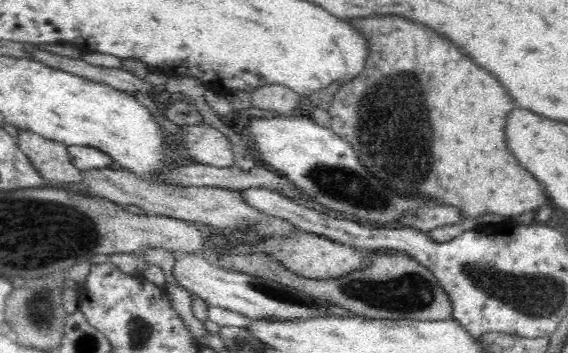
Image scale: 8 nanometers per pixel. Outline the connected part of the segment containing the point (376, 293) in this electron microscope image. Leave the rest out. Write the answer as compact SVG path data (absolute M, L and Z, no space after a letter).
M230 251L217 256L221 265L250 275L257 275L288 287L299 289L313 297L327 299L333 305L347 308L356 316L375 319L447 320L453 307L439 279L419 261L403 252L378 253L364 271L357 270L331 280L311 280L287 270L268 254Z

